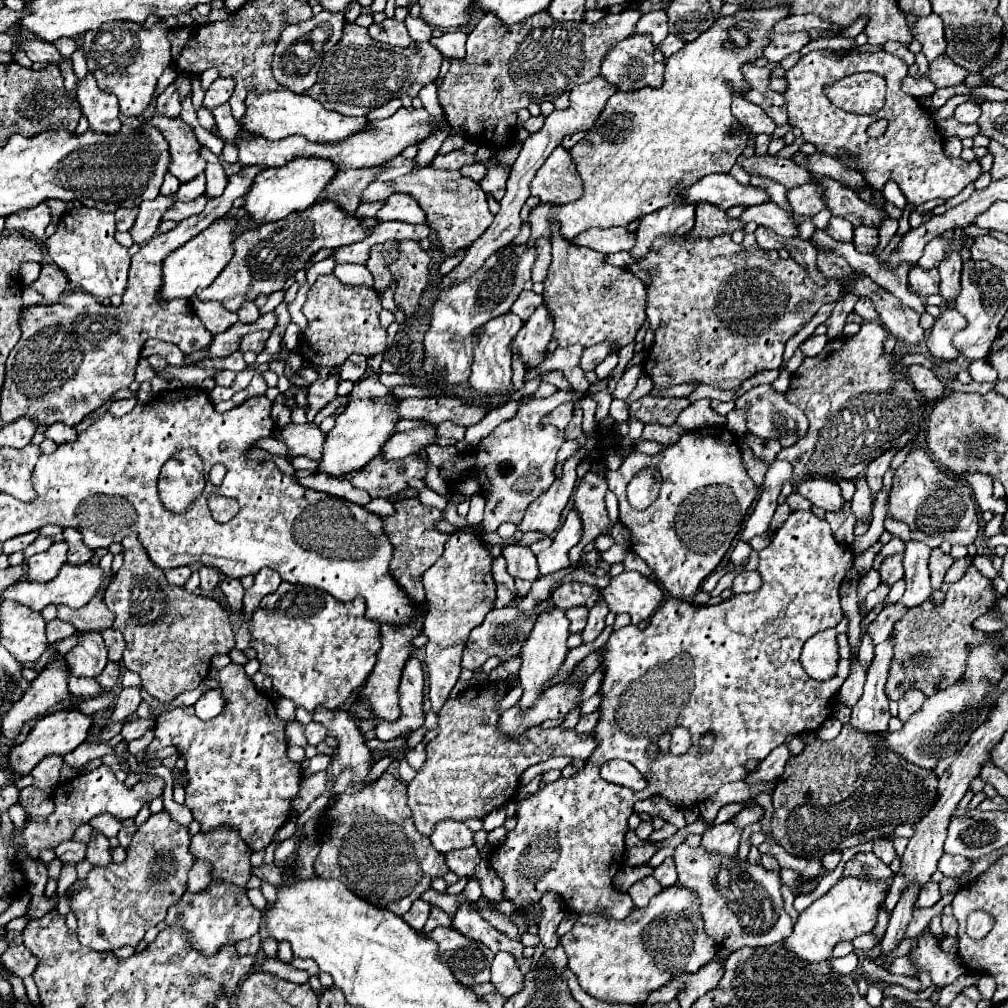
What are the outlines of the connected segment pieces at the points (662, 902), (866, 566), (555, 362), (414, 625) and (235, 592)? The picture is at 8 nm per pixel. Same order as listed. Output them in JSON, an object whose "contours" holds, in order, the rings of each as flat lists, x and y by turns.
{"contours":[[[670,886,664,888,660,894,656,894,650,904,642,910,634,908,626,920,612,920,602,916,582,916,576,920,574,928,560,938,560,946,564,948,568,956,568,970,574,972,584,992,588,992,592,998,608,1002,608,1004,632,1004,642,1006,650,992,662,988,678,974,694,974,704,964,708,964,716,952,716,942,706,934,702,914,700,914,700,902,696,900,696,894,688,888]],[[877,541,868,550,866,550,866,552,863,552,854,560,853,567,859,575,864,575,872,568,873,560,880,549,881,544]],[[572,344,572,346,568,346,568,348,560,348,560,346,558,346,552,356,546,357,541,364,526,372,524,376,525,381,530,381,538,375,552,370,562,370,564,378,574,386,574,390,584,392,584,388,586,388,590,382,584,378,584,372,582,372,582,368,580,368,582,348,584,348,584,346,580,346,580,344]],[[422,618,414,620,410,624,380,624,380,634,382,634,382,648,378,652,378,662,370,674,370,678,364,682,360,688,360,696,368,700,372,714,376,720,386,720,394,722,400,718,400,704,398,704,398,686,400,686,400,676,404,662,412,656,412,640,422,632]],[[224,578,222,584,220,584,224,596,226,596,226,602,232,610,242,610,242,596,244,596,244,588,240,584,240,580,234,580,234,578]]]}

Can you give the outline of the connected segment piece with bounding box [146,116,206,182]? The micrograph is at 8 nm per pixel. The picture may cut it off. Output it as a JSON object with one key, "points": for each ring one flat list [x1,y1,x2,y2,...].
{"points":[[154,116,146,124,158,126,164,132,170,148,172,148,172,168,170,172,180,180,188,182,204,172,206,162,200,158,200,142,194,136,194,130,184,124,180,118,168,116]]}

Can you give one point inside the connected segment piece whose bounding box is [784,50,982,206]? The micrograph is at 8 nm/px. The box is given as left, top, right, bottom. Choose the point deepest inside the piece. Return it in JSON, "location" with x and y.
{"location":[911,153]}

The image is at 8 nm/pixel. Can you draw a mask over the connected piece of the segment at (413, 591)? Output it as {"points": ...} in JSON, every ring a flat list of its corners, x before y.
{"points":[[418,498,398,500,394,504,394,510,402,510,402,512,398,512,398,514,394,512,392,516,382,518,384,534,388,536,390,544,394,546,394,556,390,560,390,574,394,576,398,586,404,590,404,594,414,604,422,604,424,602,422,574,438,560,450,534,442,534,436,530,436,522,442,518,442,512,438,508,432,508,432,506,424,506]]}

